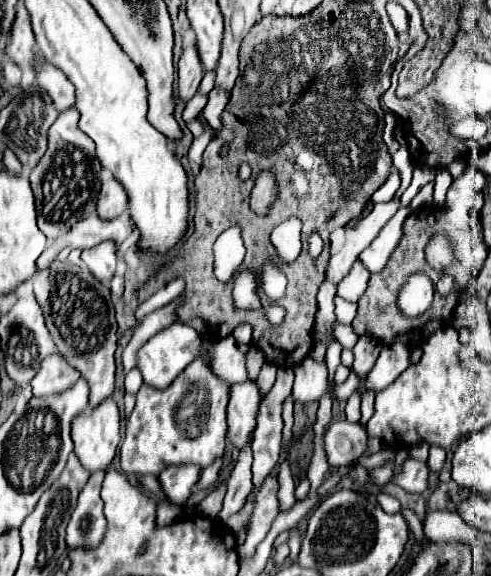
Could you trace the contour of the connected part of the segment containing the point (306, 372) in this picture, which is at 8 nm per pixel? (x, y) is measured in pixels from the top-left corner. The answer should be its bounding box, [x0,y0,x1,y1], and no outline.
[293,356,327,402]

